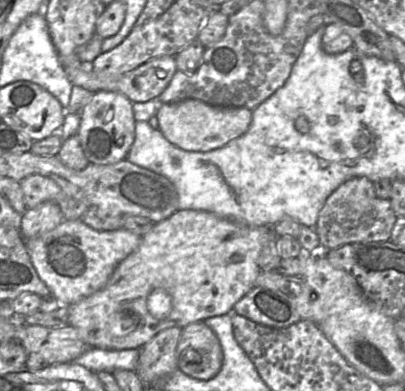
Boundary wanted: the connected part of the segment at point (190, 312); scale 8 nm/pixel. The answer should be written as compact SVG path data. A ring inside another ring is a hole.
M202 210L176 211L167 219L154 223L151 231L141 237L139 247L118 264L102 289L68 306L68 324L78 330L81 338L90 348L125 350L141 348L155 335L167 328L184 328L197 321L204 321L214 316L231 314L234 305L256 286L255 281L261 272L258 259L262 247L267 242L269 229L271 229L270 226L250 227Z

